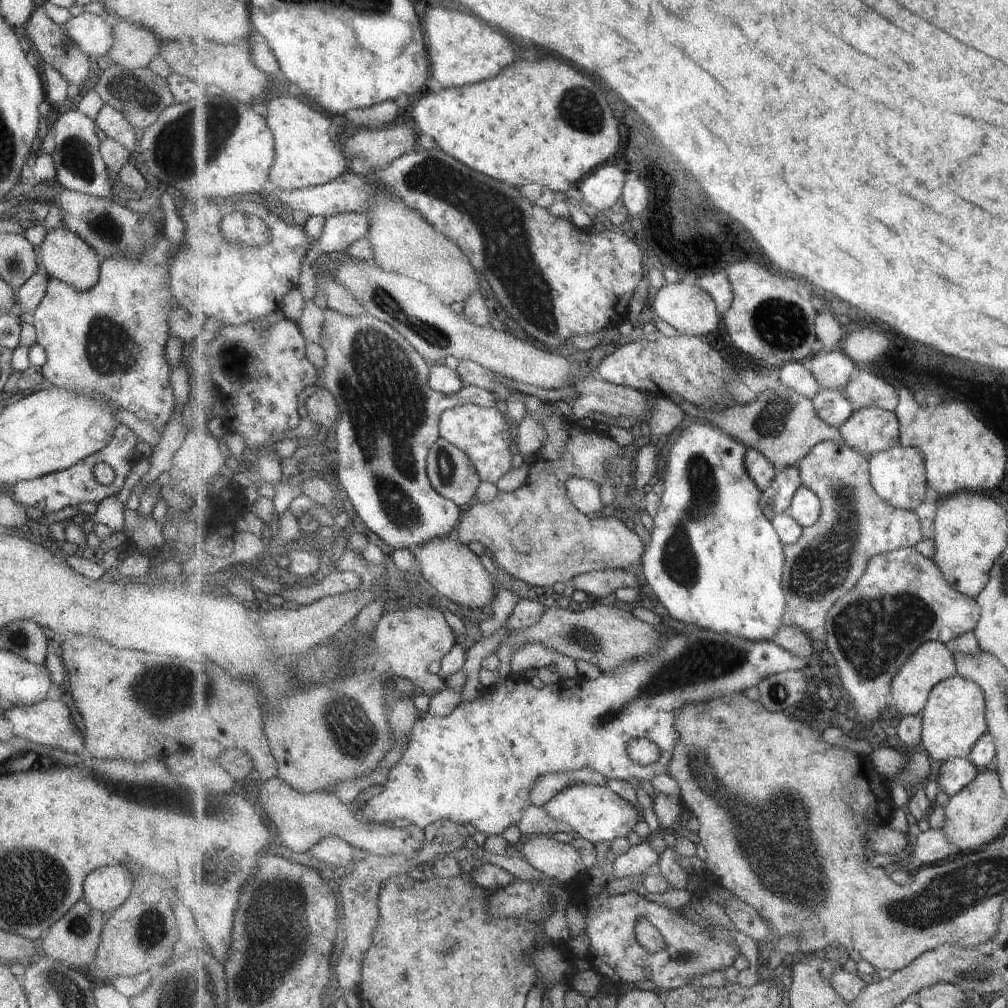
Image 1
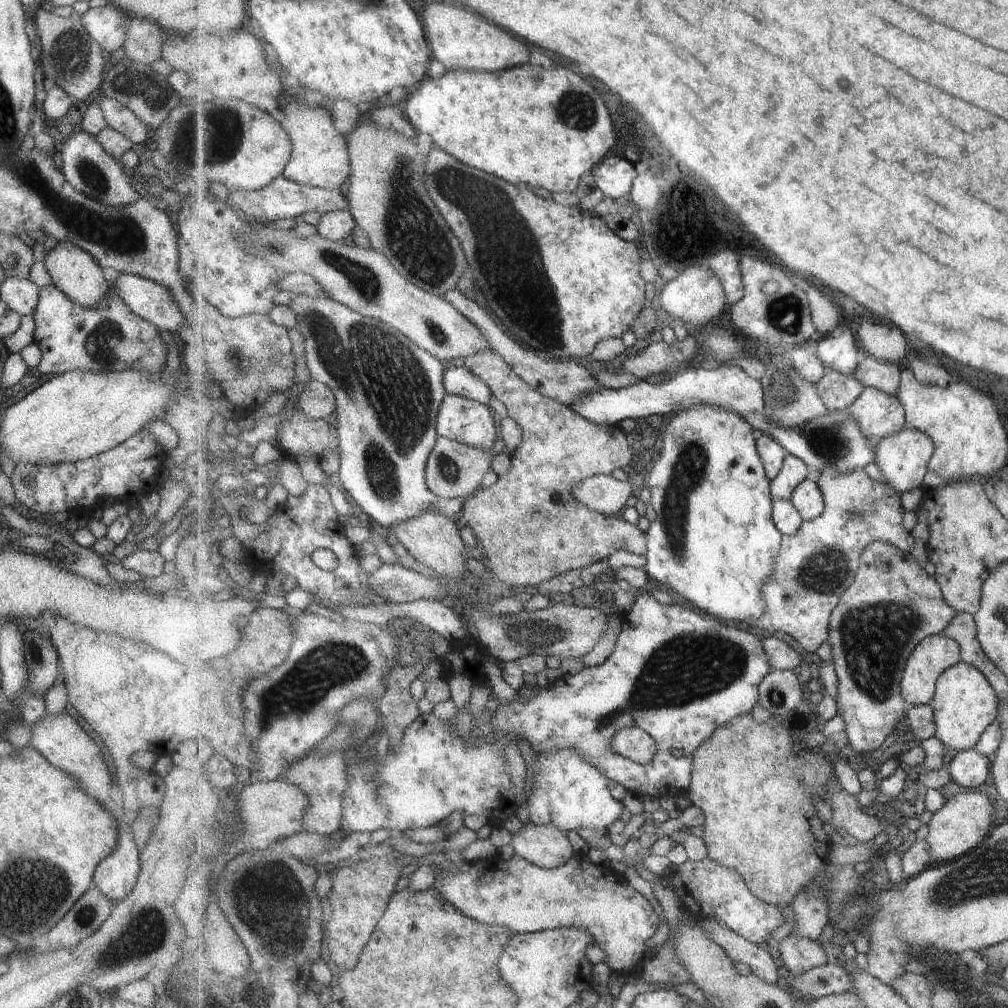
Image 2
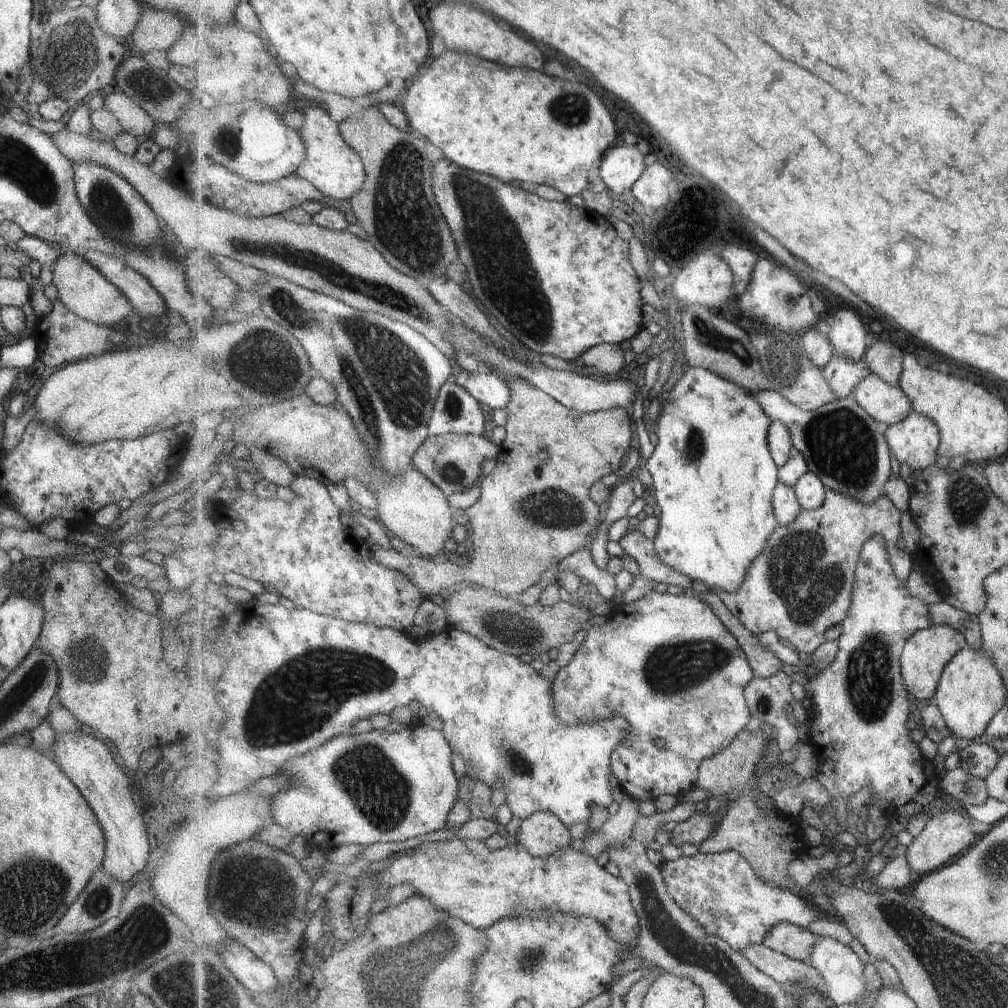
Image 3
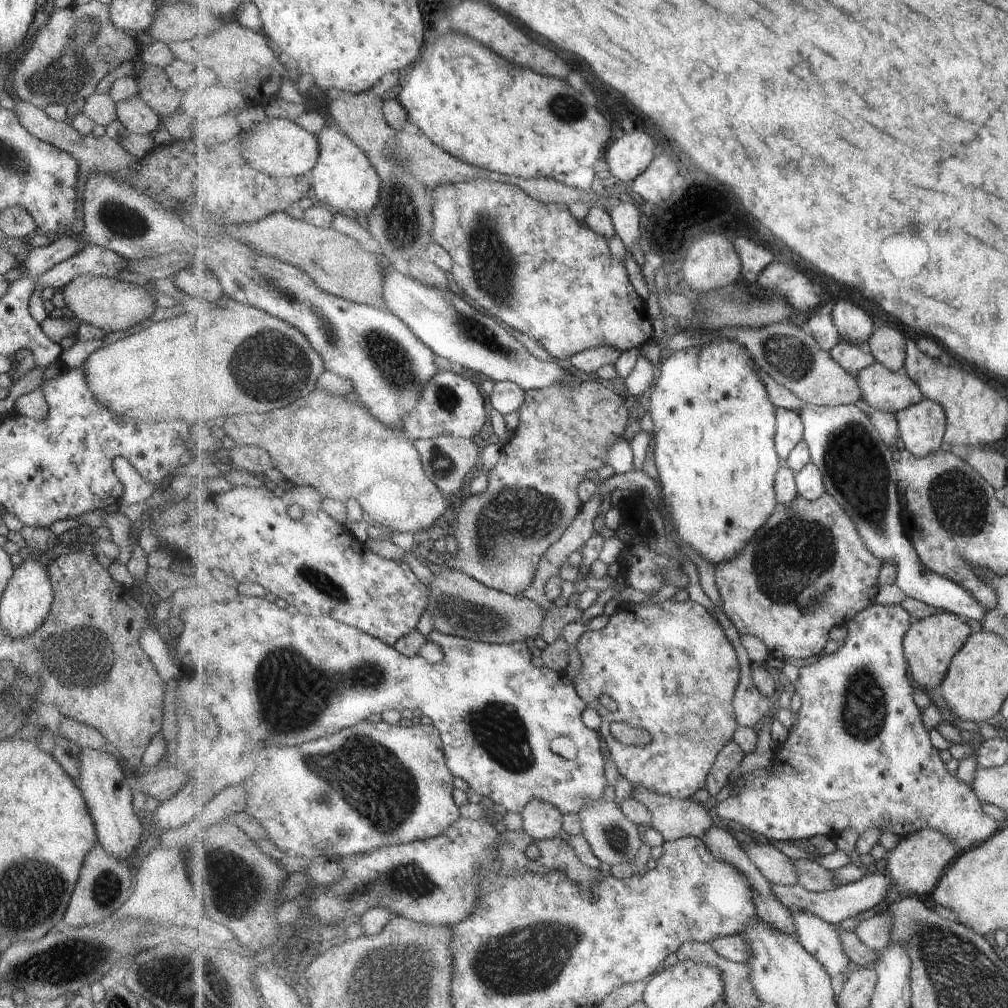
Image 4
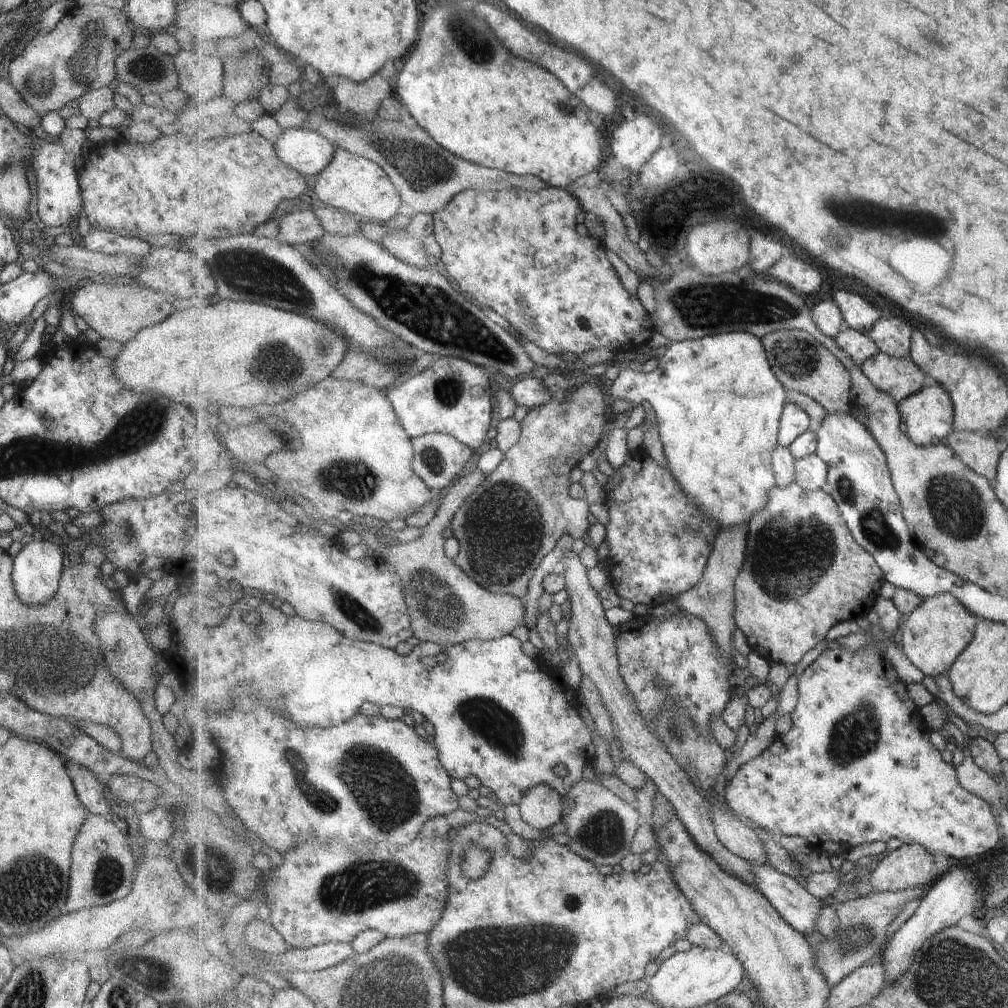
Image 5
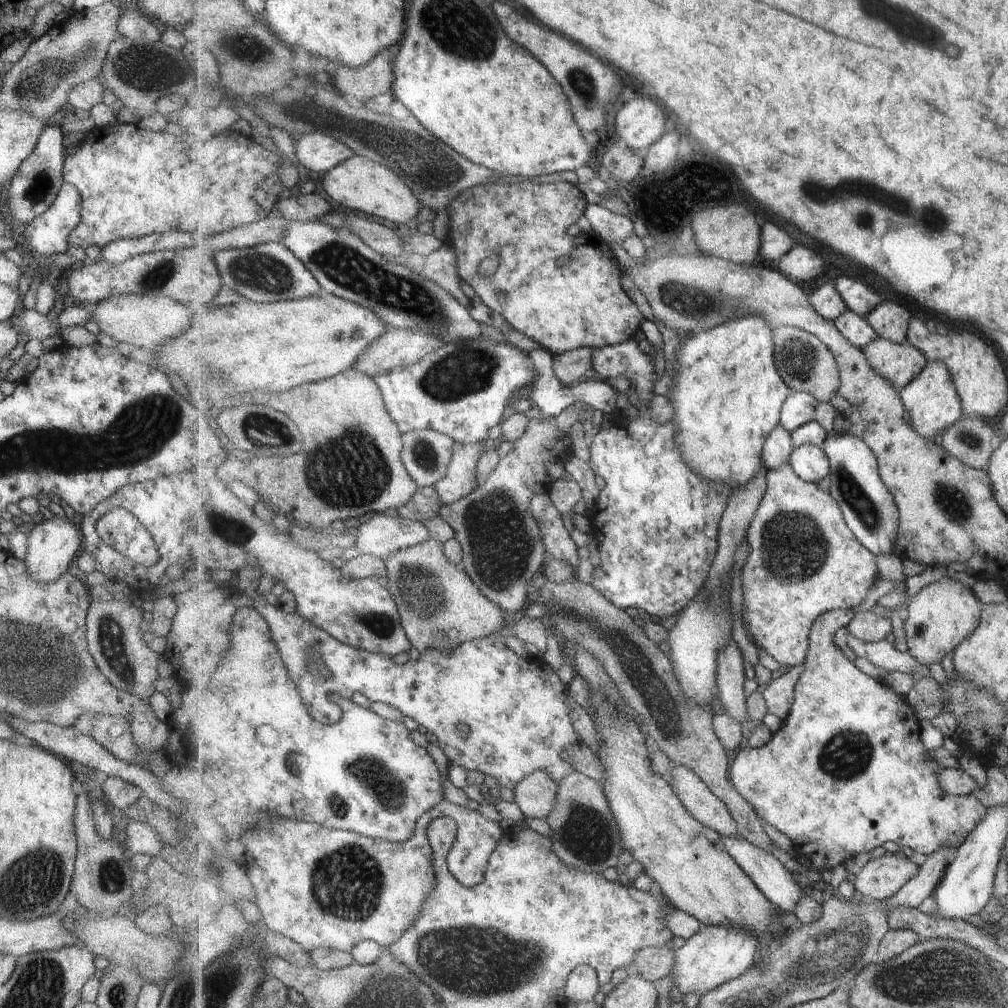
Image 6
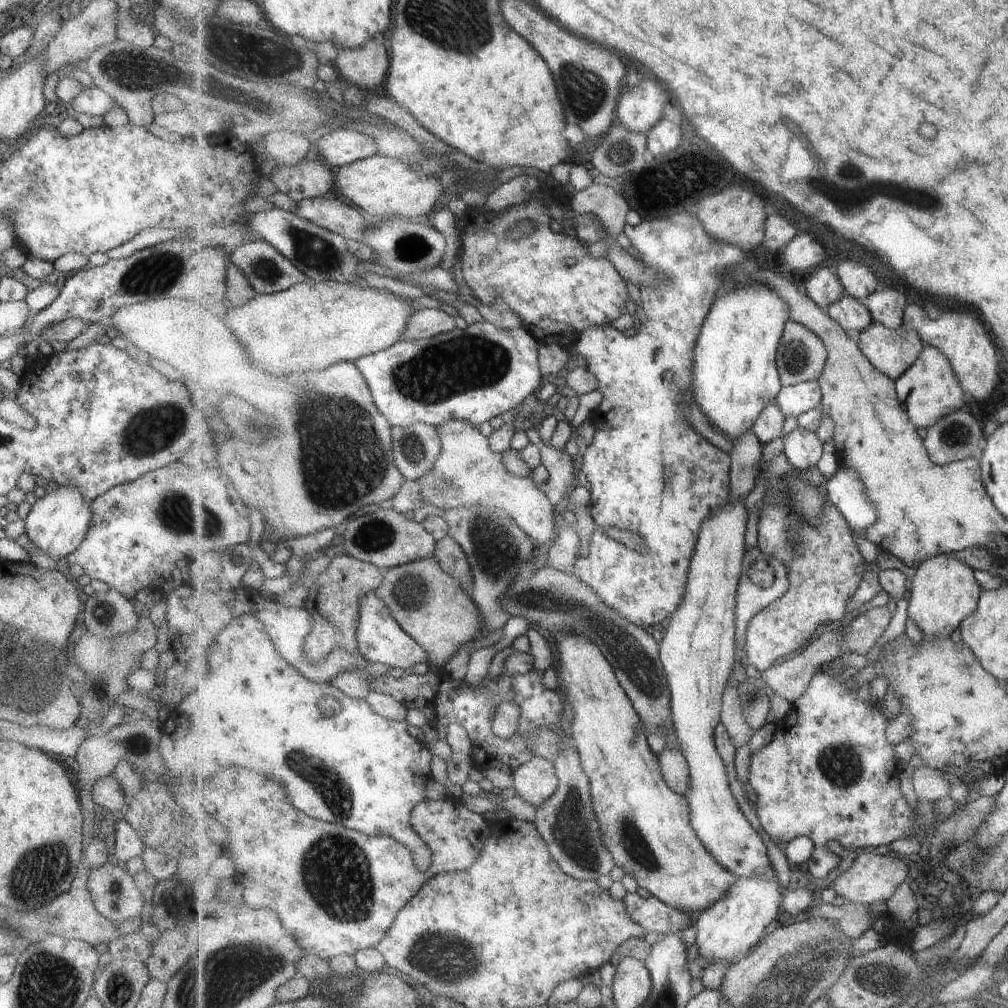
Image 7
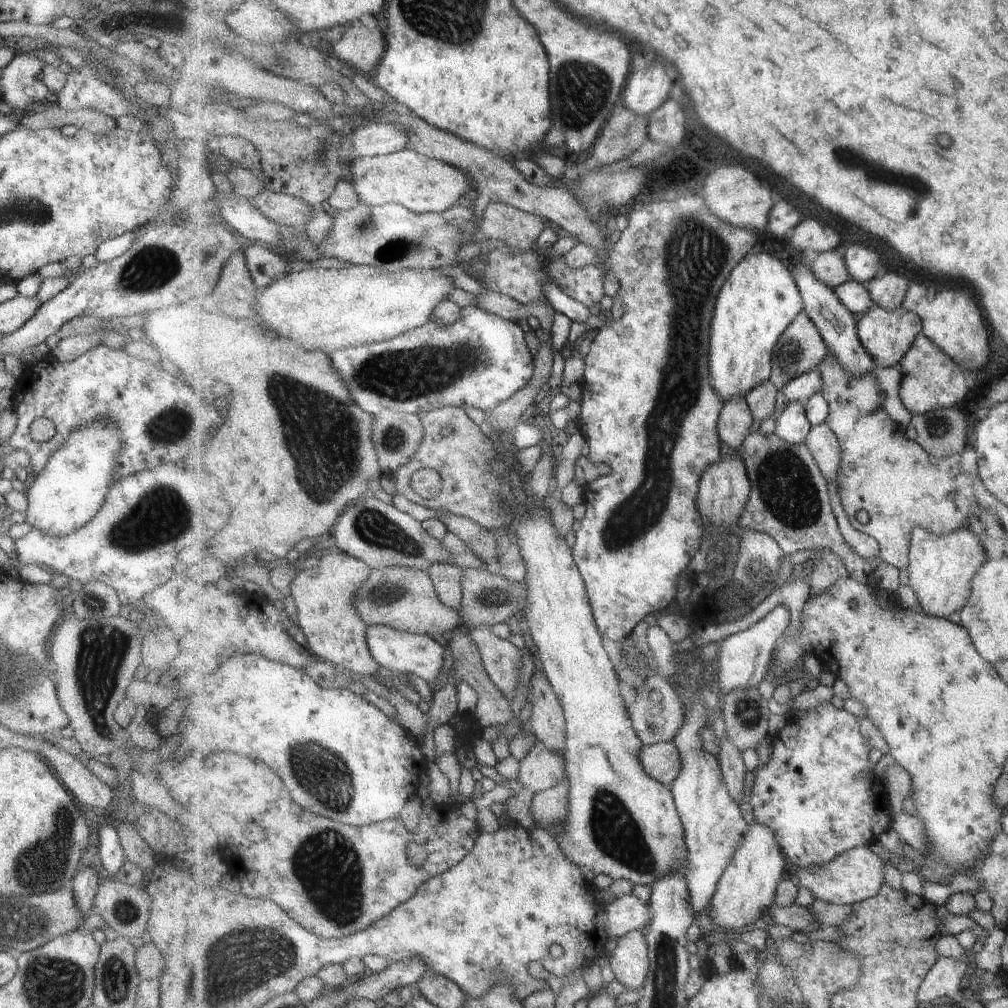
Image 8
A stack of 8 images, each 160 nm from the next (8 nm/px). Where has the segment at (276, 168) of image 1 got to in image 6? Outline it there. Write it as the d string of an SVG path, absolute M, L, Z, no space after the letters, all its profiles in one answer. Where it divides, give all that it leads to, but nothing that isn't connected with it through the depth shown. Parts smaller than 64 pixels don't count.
M355 155L340 166L324 174L325 193L346 209L357 210L369 216L386 219L405 230L412 227L422 204L417 194L409 188L405 180L393 170L360 155Z

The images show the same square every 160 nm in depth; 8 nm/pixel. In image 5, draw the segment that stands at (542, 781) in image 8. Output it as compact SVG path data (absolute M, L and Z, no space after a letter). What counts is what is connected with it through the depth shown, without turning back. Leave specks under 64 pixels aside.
M549 785L534 786L519 804L522 820L533 828L545 830L563 820L562 796Z

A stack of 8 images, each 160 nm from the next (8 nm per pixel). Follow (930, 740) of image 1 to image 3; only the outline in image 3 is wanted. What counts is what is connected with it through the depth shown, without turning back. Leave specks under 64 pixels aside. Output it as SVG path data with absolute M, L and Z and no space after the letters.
M966 647L949 662L942 674L935 705L940 709L948 730L964 744L981 741L991 718L1005 705L1004 680L985 650Z

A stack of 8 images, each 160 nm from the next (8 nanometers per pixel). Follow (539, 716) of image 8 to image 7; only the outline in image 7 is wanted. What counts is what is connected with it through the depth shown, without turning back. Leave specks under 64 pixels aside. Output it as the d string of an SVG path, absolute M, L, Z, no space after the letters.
M569 732L562 733L562 735L561 756L554 763L557 775L560 778L560 789L557 790L556 794L553 794L552 798L545 800L541 806L536 807L534 824L541 837L548 843L549 852L551 852L553 859L560 864L560 870L581 881L596 881L599 876L609 875L616 864L611 852L603 844L603 836L601 836L601 830L599 830L599 820L597 820L597 814L593 810L589 776L585 774L585 770L582 768L579 752L574 742L566 736L570 735Z

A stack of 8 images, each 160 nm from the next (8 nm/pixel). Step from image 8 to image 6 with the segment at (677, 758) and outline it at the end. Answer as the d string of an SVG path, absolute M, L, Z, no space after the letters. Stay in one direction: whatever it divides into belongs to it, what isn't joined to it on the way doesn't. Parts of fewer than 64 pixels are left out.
M674 765L669 782L689 809L705 826L716 830L723 837L739 837L737 821L727 805L687 767Z

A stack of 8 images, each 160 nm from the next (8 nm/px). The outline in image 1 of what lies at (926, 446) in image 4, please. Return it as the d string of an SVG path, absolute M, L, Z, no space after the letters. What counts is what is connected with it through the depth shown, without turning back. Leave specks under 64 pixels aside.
M900 444L891 450L877 453L870 459L870 477L877 494L894 507L914 511L921 502L931 495L926 474L924 454L917 449L902 447Z

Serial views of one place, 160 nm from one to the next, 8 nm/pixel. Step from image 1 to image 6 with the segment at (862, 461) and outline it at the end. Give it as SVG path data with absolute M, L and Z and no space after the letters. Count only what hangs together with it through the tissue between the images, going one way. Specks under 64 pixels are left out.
M787 463L784 468L778 471L770 470L766 476L767 490L764 494L764 499L761 501L757 509L755 518L748 530L747 542L749 544L749 554L743 564L741 570L742 579L742 616L748 627L748 631L754 639L758 649L765 649L769 654L782 664L786 669L797 665L803 665L808 657L808 648L810 647L810 634L812 633L813 625L816 624L817 618L829 611L837 609L857 611L857 608L865 602L869 591L875 586L879 580L877 556L870 550L867 550L861 541L853 534L844 517L844 511L841 510L838 500L829 492L823 492L817 483L807 482L802 479L792 467L792 464Z

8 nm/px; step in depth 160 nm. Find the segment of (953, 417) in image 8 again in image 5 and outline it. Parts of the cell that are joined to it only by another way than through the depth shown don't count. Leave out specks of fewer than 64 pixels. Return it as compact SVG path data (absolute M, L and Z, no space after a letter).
M954 430L948 436L947 441L960 459L977 474L984 476L993 488L996 464L1000 457L1000 452L995 447L995 439L987 437L981 432Z

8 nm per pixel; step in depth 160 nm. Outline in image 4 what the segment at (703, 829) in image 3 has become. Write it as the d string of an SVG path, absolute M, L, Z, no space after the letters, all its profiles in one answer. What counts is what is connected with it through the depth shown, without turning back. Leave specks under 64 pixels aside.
M875 603L872 607L862 610L851 622L846 624L847 636L840 643L838 649L817 661L810 662L779 662L774 663L783 672L789 682L789 686L801 696L802 706L797 712L799 714L797 724L789 730L788 737L783 744L780 744L773 756L773 766L767 769L757 769L747 774L745 784L740 786L741 793L737 797L728 797L721 803L717 803L714 810L714 818L728 820L742 824L749 832L755 832L771 840L805 840L811 836L822 834L832 839L837 838L843 830L853 828L859 835L869 828L877 828L879 832L892 832L900 838L908 837L910 834L919 833L925 829L933 829L946 834L954 841L969 839L969 848L980 845L992 837L998 828L999 822L989 818L983 810L981 800L975 791L964 782L961 782L955 775L947 772L947 764L941 760L938 750L933 748L929 740L929 732L923 726L923 718L919 707L915 704L915 688L907 676L908 660L904 653L904 638L913 624L913 616L901 604L881 605Z

